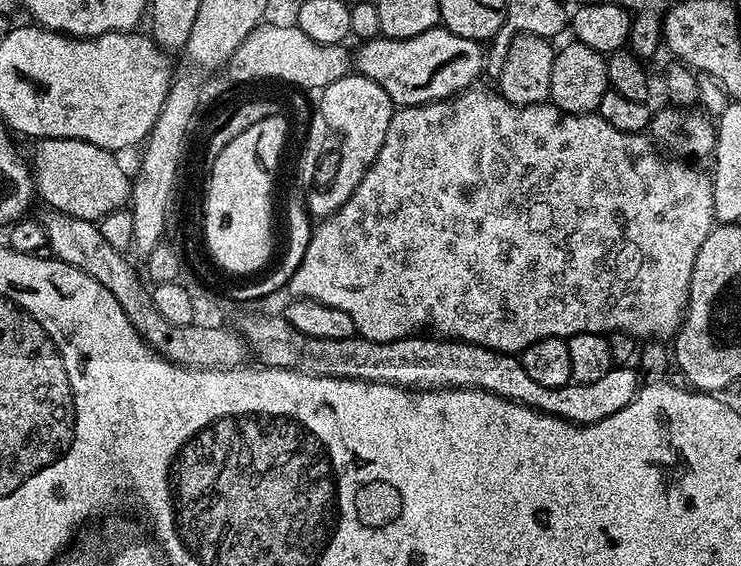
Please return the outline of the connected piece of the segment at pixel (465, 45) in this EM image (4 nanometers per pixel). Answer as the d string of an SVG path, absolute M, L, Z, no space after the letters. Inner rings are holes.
M443 26L414 34L414 38L390 38L381 34L355 46L355 71L378 82L390 94L393 105L402 108L433 104L467 92L485 71L485 49L477 41L458 37Z

